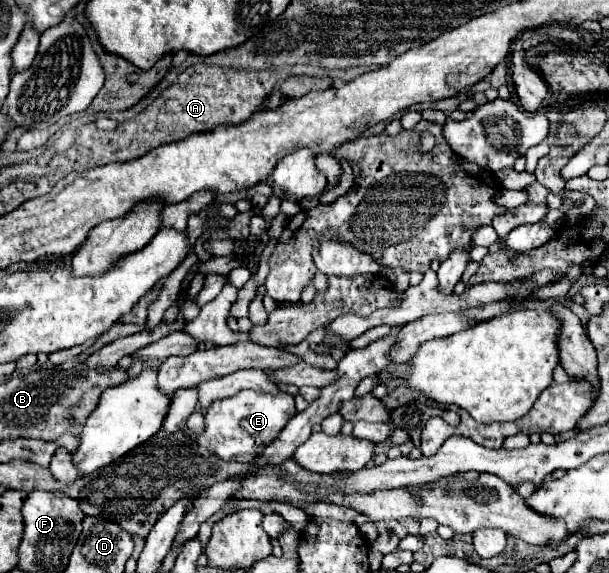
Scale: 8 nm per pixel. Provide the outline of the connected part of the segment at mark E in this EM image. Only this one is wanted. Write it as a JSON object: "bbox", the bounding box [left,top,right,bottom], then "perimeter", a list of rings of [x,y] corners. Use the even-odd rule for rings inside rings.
{"bbox":[196,390,296,462],"perimeter":[[[242,390],[230,398],[224,400],[216,400],[212,402],[212,406],[208,408],[206,416],[204,416],[204,432],[200,436],[196,436],[196,442],[204,448],[208,448],[212,454],[216,454],[220,460],[236,460],[236,462],[250,462],[256,454],[260,454],[264,450],[264,446],[268,442],[272,442],[280,430],[286,426],[286,422],[296,414],[295,398],[290,394],[280,392],[276,396],[272,394],[256,394],[254,390]]]}

